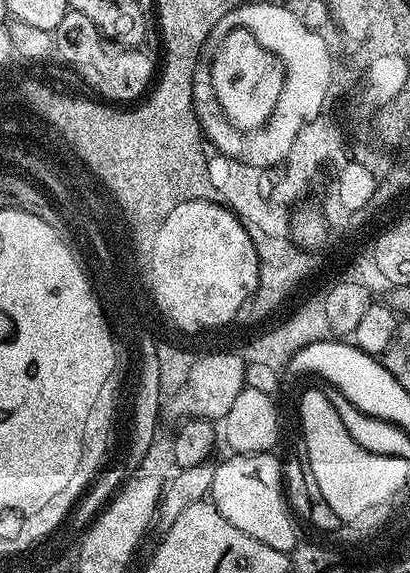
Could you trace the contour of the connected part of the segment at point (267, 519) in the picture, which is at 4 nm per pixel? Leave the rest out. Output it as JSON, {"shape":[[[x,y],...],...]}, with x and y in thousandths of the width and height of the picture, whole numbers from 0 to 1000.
{"shape":[[[671,789],[556,794],[546,806],[527,812],[512,873],[551,908],[580,920],[580,927],[600,927],[600,934],[629,941],[629,948],[649,948],[649,955],[668,955],[668,962],[710,967],[727,949],[722,909],[693,869],[693,825],[673,796]]]}

